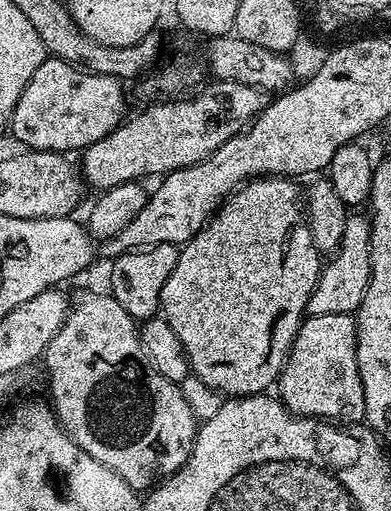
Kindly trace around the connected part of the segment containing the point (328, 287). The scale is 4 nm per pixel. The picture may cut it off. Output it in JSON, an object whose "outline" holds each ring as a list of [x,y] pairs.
{"outline":[[[351,214],[344,237],[333,252],[330,264],[321,268],[306,306],[306,315],[348,315],[357,312],[370,280],[370,221],[365,214]]]}

